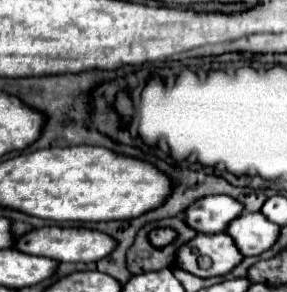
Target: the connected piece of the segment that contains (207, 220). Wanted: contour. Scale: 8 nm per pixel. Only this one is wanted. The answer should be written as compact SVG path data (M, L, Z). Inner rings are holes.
M212 195L196 201L186 209L186 223L198 233L220 233L232 219L240 217L244 205L230 195Z

